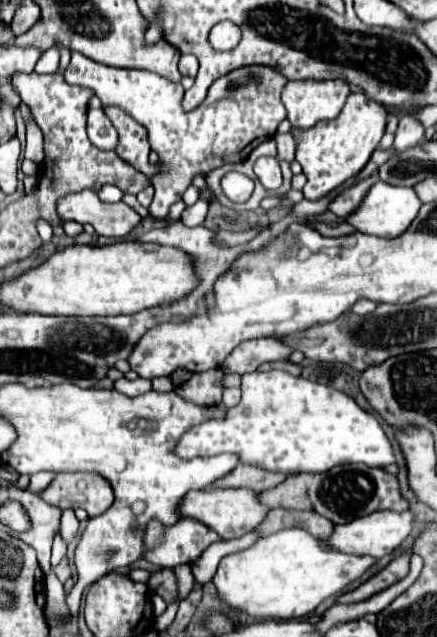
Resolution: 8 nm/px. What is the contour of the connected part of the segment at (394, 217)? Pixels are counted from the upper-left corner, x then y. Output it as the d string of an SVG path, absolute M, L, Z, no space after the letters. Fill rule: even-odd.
M377 181L377 183L373 183L373 187L365 195L365 199L361 201L361 207L357 207L355 213L345 217L345 223L355 227L359 233L369 233L369 235L377 235L377 237L397 237L417 217L419 207L421 207L421 201L417 199L417 195L411 187L395 187L395 185Z

